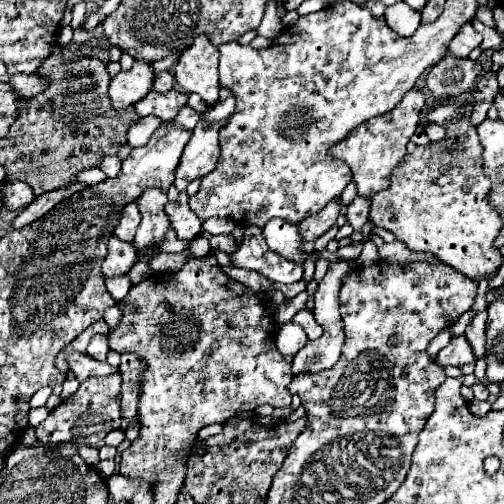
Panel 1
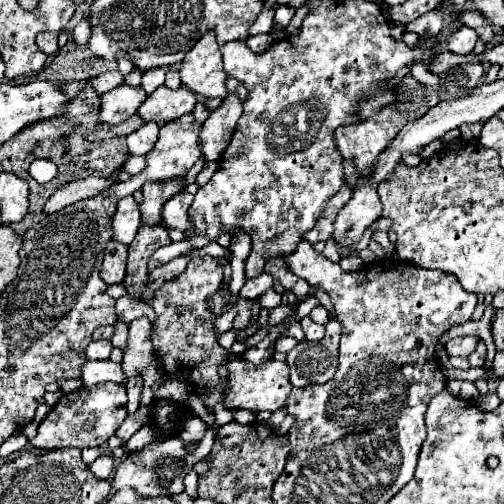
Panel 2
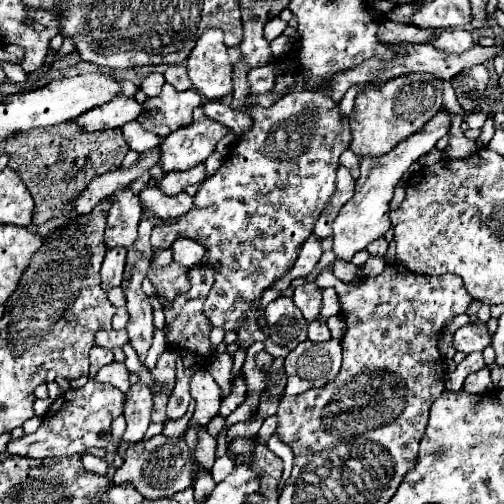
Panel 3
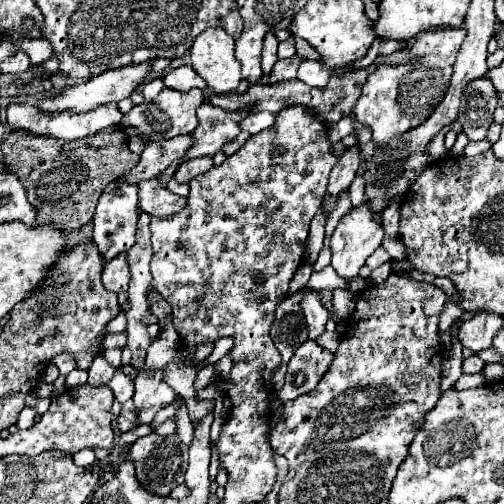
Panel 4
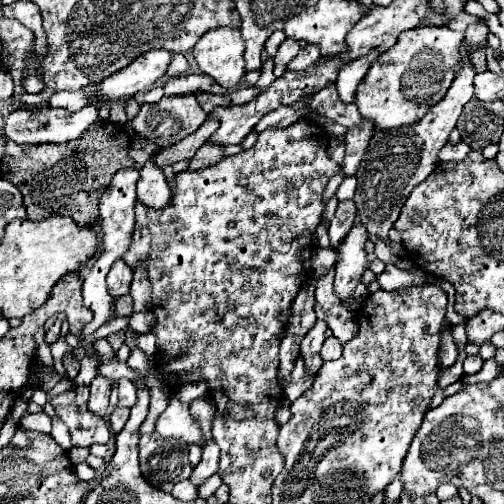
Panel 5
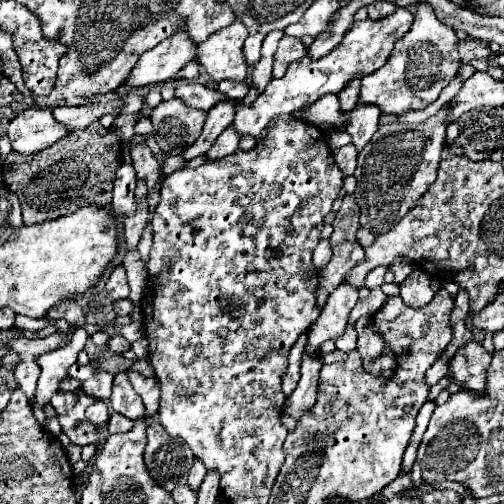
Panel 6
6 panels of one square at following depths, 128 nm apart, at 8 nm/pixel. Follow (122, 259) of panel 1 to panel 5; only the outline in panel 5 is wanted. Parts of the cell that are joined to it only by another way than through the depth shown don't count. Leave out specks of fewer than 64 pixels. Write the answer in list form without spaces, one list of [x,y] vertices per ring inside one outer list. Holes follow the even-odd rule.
[[[116,260],[108,272],[108,292],[114,298],[120,298],[130,292],[130,282],[132,282],[132,268],[128,268],[124,260]]]

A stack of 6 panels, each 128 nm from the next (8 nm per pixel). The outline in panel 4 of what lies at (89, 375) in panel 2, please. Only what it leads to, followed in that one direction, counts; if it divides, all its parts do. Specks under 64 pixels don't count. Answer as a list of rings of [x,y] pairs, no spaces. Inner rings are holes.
[[[116,370],[116,374],[114,374],[114,378],[110,380],[110,384],[108,384],[110,388],[112,388],[112,392],[114,392],[114,396],[116,396],[116,400],[118,402],[126,402],[126,400],[130,400],[132,398],[132,394],[134,394],[134,384],[132,384],[132,380],[122,372],[122,370]]]

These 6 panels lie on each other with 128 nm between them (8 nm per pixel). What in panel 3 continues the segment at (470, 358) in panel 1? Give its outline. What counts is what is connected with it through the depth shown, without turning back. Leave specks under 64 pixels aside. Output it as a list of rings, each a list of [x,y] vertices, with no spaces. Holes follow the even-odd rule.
[[[470,322],[456,330],[454,334],[454,348],[470,354],[470,352],[482,352],[492,342],[488,326],[482,322]]]

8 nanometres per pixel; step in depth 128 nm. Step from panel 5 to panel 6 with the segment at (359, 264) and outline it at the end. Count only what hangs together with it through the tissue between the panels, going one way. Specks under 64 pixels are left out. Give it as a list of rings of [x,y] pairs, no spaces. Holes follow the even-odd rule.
[[[340,284],[330,296],[328,302],[318,316],[318,320],[308,330],[308,352],[310,356],[320,356],[320,346],[326,340],[338,340],[344,334],[344,328],[348,324],[350,310],[358,302],[358,290],[350,284]]]

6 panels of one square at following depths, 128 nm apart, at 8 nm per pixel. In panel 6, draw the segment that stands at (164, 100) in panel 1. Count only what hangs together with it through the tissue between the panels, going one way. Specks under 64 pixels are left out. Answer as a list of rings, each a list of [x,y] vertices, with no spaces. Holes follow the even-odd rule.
[[[182,100],[160,102],[152,110],[152,126],[156,134],[156,142],[166,154],[180,156],[186,146],[192,146],[204,126],[206,112],[186,106]]]

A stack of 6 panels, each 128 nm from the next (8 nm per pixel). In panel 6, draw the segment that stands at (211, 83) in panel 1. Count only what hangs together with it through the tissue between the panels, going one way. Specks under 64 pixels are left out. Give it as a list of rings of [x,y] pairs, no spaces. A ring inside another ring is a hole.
[[[240,20],[214,32],[206,42],[198,44],[198,62],[216,80],[244,82],[248,74],[248,64],[244,60],[244,40],[248,30]]]

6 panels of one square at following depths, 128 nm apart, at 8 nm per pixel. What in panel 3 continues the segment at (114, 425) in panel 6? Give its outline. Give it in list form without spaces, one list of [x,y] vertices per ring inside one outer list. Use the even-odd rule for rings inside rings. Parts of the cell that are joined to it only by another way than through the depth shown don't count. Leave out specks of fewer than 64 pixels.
[[[138,380],[128,390],[124,402],[124,418],[126,418],[126,432],[122,436],[124,442],[134,444],[144,438],[150,424],[150,414],[152,414],[152,392],[146,384]]]

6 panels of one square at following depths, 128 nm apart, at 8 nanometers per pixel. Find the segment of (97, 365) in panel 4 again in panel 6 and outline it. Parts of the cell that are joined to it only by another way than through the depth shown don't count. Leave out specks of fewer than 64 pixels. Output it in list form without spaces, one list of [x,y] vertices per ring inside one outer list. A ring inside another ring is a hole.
[[[96,400],[94,406],[90,406],[86,410],[86,416],[88,416],[90,424],[94,424],[96,428],[104,428],[108,422],[108,406],[102,400]]]

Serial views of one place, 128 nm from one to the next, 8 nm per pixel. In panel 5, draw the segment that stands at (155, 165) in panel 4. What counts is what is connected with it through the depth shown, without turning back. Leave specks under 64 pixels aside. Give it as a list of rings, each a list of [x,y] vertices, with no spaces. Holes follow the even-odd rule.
[[[208,116],[206,122],[204,122],[194,134],[190,134],[188,138],[180,140],[178,144],[174,144],[174,146],[170,146],[170,148],[166,148],[166,150],[160,150],[160,152],[154,156],[158,168],[164,168],[164,166],[174,164],[174,162],[180,162],[180,160],[190,160],[190,158],[196,154],[196,150],[210,140],[212,132],[216,132],[218,126],[220,126],[220,124],[218,124],[216,116]]]

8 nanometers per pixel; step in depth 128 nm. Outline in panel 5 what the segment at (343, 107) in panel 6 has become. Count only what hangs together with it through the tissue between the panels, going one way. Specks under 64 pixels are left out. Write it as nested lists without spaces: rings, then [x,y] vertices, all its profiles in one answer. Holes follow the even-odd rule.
[[[370,52],[368,56],[364,58],[358,58],[346,66],[340,68],[340,74],[338,74],[338,80],[336,80],[336,88],[338,88],[338,94],[340,98],[348,104],[348,102],[354,102],[354,94],[356,94],[356,88],[360,84],[360,80],[366,76],[370,64],[376,60],[378,52]]]

